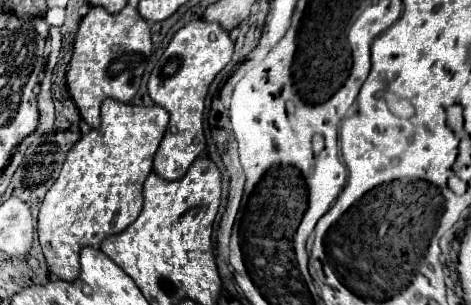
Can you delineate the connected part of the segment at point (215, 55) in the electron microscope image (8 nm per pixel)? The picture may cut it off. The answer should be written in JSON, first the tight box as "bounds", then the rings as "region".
{"bounds":[148,19,234,181],"region":[[[196,19],[184,25],[172,37],[170,45],[166,47],[156,67],[152,69],[150,79],[148,79],[148,93],[156,105],[164,107],[170,113],[170,125],[154,155],[152,171],[158,177],[166,181],[176,181],[184,177],[192,161],[200,157],[200,153],[204,151],[206,147],[204,129],[202,129],[204,99],[214,77],[232,59],[232,51],[234,51],[234,43],[220,25]]]}

